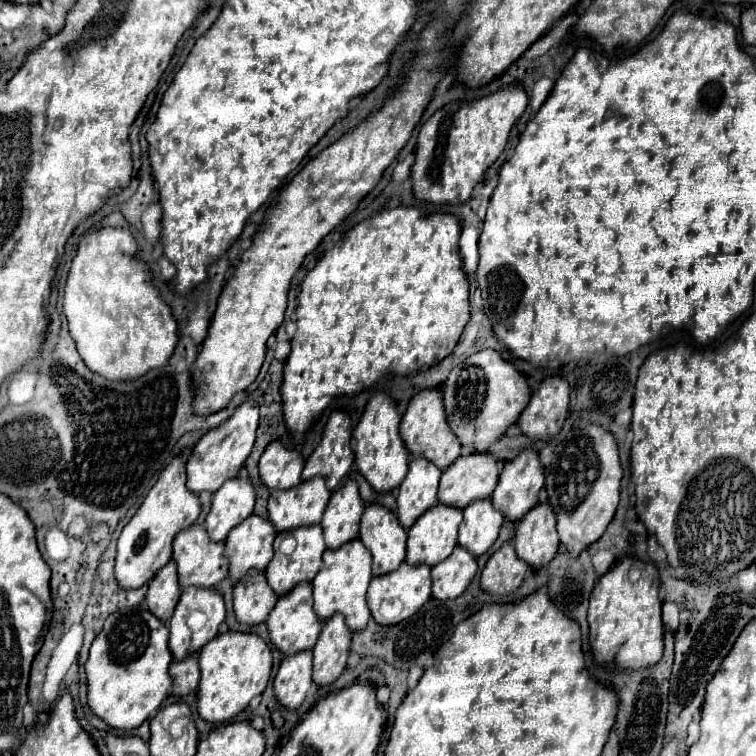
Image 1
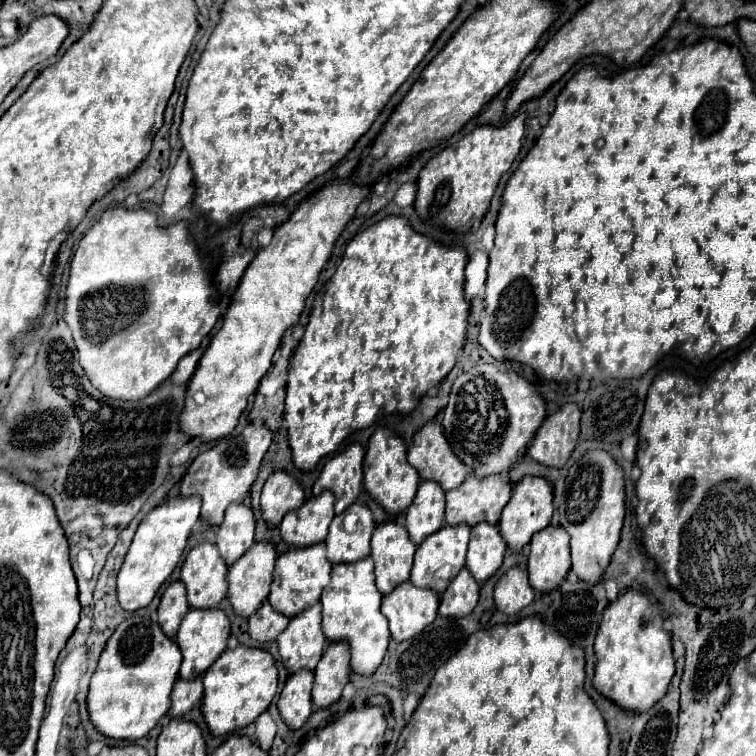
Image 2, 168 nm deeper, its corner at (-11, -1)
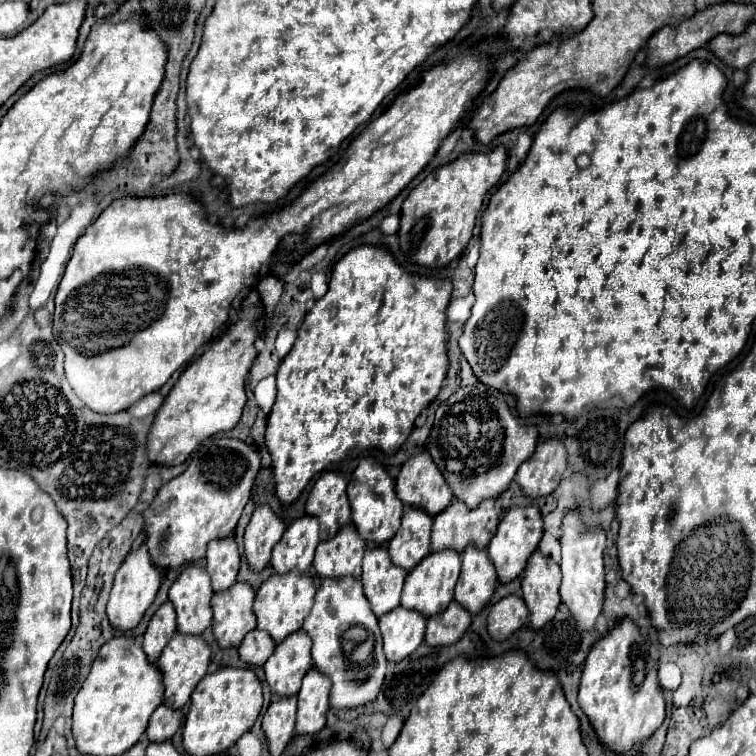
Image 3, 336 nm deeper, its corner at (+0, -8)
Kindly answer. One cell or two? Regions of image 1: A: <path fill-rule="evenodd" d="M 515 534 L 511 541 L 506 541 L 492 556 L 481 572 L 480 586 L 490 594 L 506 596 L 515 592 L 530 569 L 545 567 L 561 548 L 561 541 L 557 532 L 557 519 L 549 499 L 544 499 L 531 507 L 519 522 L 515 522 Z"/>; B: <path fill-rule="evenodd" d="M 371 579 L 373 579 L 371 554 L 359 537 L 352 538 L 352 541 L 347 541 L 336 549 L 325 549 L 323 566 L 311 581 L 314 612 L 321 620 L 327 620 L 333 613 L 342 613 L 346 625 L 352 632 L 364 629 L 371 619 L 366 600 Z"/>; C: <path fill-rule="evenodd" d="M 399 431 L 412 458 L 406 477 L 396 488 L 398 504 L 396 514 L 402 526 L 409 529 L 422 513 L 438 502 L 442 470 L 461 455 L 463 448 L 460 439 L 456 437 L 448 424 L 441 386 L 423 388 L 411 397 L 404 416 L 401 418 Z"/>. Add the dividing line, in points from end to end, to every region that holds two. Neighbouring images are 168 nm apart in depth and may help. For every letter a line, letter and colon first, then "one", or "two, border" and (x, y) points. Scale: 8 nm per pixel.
A: two, border (512, 541), (515, 552), (530, 568)
B: one
C: two, border (412, 456), (424, 456), (441, 470)

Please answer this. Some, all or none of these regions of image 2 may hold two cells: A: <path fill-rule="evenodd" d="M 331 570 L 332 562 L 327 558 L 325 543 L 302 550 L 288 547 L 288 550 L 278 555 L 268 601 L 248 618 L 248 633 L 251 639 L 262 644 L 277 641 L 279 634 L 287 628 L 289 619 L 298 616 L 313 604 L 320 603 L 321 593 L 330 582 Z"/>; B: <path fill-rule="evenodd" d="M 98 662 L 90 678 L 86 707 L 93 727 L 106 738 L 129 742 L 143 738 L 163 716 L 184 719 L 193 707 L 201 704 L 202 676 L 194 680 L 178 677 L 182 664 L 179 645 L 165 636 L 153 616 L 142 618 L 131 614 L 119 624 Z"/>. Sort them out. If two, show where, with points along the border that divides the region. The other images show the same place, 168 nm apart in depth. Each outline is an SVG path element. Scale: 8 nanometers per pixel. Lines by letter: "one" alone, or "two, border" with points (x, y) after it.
A: two, border (268, 600), (268, 603), (276, 611), (290, 618)
B: two, border (179, 678), (172, 687), (170, 693), (171, 703), (166, 714)

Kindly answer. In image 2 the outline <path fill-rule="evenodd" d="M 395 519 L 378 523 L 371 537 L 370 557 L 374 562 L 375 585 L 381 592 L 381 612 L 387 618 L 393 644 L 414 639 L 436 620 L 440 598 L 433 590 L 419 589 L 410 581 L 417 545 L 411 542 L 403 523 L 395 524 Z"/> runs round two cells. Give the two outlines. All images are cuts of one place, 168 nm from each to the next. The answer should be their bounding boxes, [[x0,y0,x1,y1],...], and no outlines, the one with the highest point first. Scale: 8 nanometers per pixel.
[[370,519,417,596],[381,581,440,644]]

